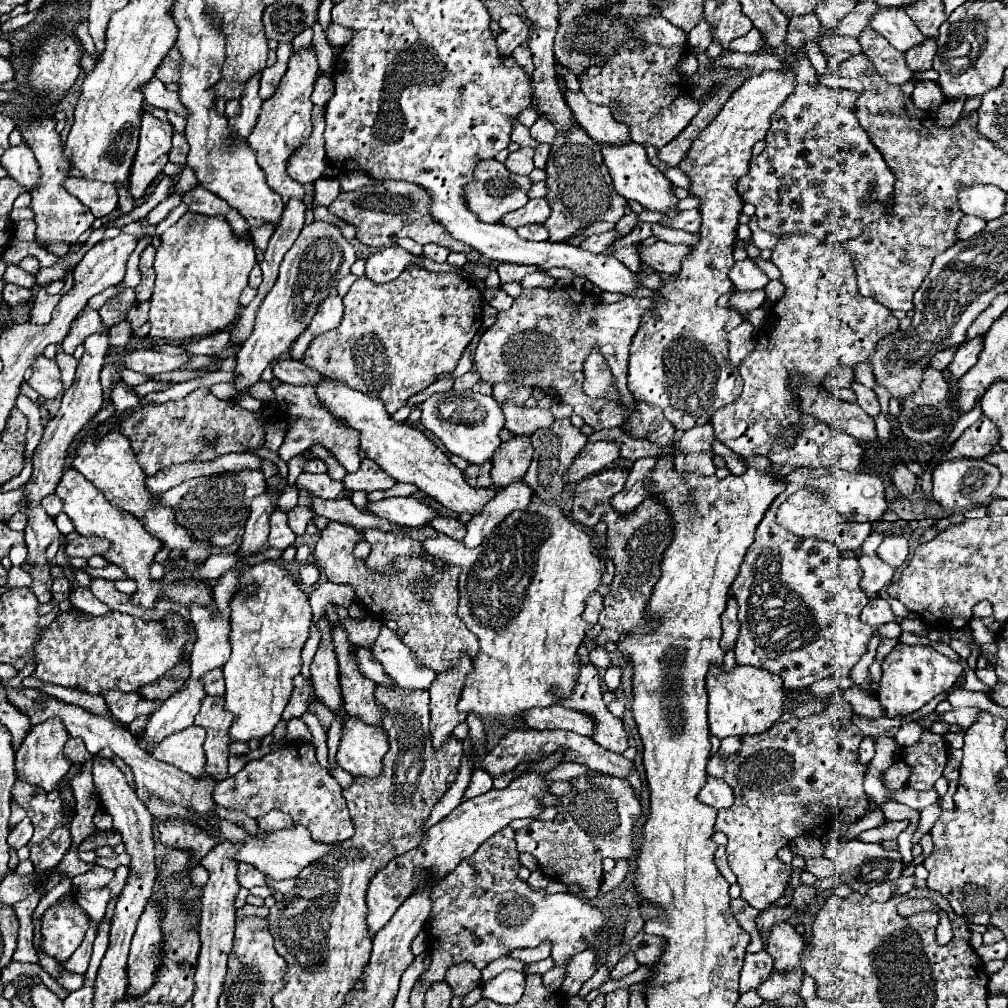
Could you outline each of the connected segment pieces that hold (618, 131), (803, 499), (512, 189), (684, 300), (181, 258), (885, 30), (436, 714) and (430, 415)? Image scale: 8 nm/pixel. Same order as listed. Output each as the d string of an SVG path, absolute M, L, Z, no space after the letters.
M565 92L565 100L575 114L575 120L583 130L601 144L625 144L631 142L631 136L627 132L625 124L619 124L611 116L609 108L603 108L603 104L591 104L581 92Z
M811 488L795 492L777 508L777 524L803 538L815 536L819 540L829 540L837 546L839 552L859 548L863 540L871 534L871 524L857 524L853 520L839 516L839 512L835 512L835 508L827 504L827 498L821 492L811 492Z
M483 160L475 166L475 182L465 186L467 192L467 206L483 220L483 222L493 222L499 224L501 218L521 206L525 206L529 202L527 192L533 186L533 180L529 176L519 176L513 174L505 168L505 164L497 162L497 160Z
M783 68L783 70L765 70L761 74L749 76L725 102L721 112L715 116L715 120L695 138L689 154L681 160L679 168L691 178L691 188L689 194L701 198L701 242L693 246L691 254L683 260L679 278L675 282L665 282L659 294L665 298L665 302L655 300L657 308L649 316L643 318L639 332L633 338L631 344L631 354L629 354L629 390L635 396L635 400L643 400L645 404L659 406L667 420L675 426L677 432L685 432L689 428L695 428L699 424L707 424L715 410L721 406L727 406L735 402L741 394L743 382L737 382L737 368L729 360L729 340L727 334L743 322L743 316L717 306L717 298L729 290L733 290L733 284L727 276L731 266L735 264L733 260L733 248L731 244L735 242L735 228L737 228L737 218L741 212L741 198L735 190L735 182L739 176L747 174L749 170L749 160L751 160L751 148L755 142L763 140L771 122L771 114L785 102L785 98L793 92L795 88L795 70L793 68Z
M187 212L181 220L161 234L161 248L157 250L153 270L157 274L155 290L151 296L151 336L163 338L169 342L187 342L211 336L215 332L227 330L235 324L239 316L239 296L247 288L249 274L255 266L255 250L247 246L245 240L239 240L223 216L203 216Z
M879 8L871 16L869 26L875 32L883 34L891 42L891 46L901 52L907 52L911 46L923 40L923 34L915 26L915 22L909 20L905 8Z
M465 656L457 668L451 668L435 678L429 688L431 694L431 742L433 748L441 748L457 724L465 722L465 714L457 712L457 702L471 674L471 660Z
M449 390L449 392L439 392L439 394L429 396L423 402L421 422L427 430L431 430L445 444L445 448L451 454L457 454L473 464L483 464L483 462L493 460L495 452L501 446L499 432L505 426L503 410L495 402L495 398L473 392L473 390L465 390L465 392Z

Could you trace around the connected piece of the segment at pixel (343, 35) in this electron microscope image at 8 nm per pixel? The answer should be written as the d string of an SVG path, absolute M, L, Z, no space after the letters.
M331 22L331 24L327 26L327 30L325 30L325 36L327 36L327 42L329 42L333 48L339 48L339 46L345 46L345 44L351 40L353 32L351 32L349 28L343 28L343 26Z

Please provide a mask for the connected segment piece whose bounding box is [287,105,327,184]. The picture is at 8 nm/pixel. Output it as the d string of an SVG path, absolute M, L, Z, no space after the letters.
M314 105L311 113L313 132L307 138L307 144L297 150L289 162L287 172L297 182L315 182L323 176L327 168L327 156L325 156L323 132L325 128L324 107Z

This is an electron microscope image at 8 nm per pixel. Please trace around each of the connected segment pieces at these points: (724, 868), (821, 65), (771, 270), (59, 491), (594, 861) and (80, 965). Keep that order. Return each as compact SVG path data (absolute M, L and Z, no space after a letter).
M719 846L719 848L717 848L717 868L719 868L719 872L723 874L723 878L725 878L729 884L735 884L735 882L737 882L735 876L731 874L729 866L727 866L727 860L725 860L725 846Z
M807 42L807 44L805 44L805 50L807 50L807 58L811 60L811 64L813 64L813 68L817 70L817 74L819 74L819 76L821 76L821 74L827 74L827 70L829 70L829 68L827 68L829 56L819 50L819 44L817 44L817 42Z
M753 258L753 262L765 270L765 274L769 276L770 280L780 279L781 274L779 268L775 264L771 264L771 260L764 260L763 258Z
M67 466L63 470L63 476L59 480L59 488L55 488L55 494L65 502L63 504L63 512L71 518L75 530L83 536L105 536L111 540L111 548L109 552L105 554L105 558L113 564L119 564L123 566L123 570L127 572L127 576L131 580L137 582L137 592L133 594L133 602L135 604L141 604L145 608L151 608L157 600L159 594L165 594L169 596L171 600L179 602L179 604L203 604L203 606L209 606L211 608L211 588L193 580L193 582L187 582L187 584L159 584L155 580L151 580L149 576L149 564L153 562L153 556L161 550L161 542L155 540L145 528L143 524L139 524L139 520L119 508L115 508L115 504L111 504L103 492L99 492L95 488L95 484L87 482L87 478L81 474L81 472L75 472L75 466Z
M577 776L573 790L561 798L561 804L557 806L557 816L547 822L535 820L529 826L517 830L515 842L519 852L529 852L537 858L539 870L547 878L559 880L563 884L577 882L579 886L583 886L583 898L595 898L599 894L603 880L601 862L605 858L629 860L635 854L637 850L635 824L639 822L639 818L641 818L641 804L627 780L615 776Z
M91 922L91 928L85 934L83 944L75 950L75 954L71 956L71 960L63 962L63 968L77 972L77 974L85 974L89 968L89 960L91 960L91 950L93 950L93 940L95 940L95 924Z

